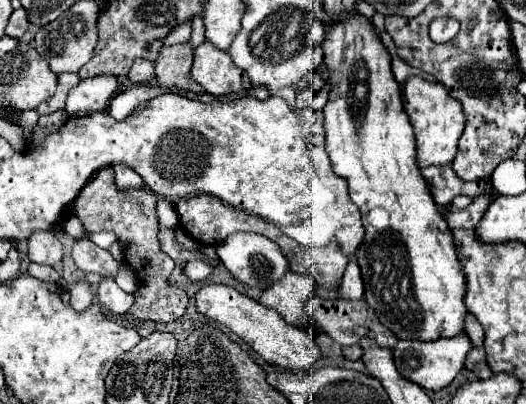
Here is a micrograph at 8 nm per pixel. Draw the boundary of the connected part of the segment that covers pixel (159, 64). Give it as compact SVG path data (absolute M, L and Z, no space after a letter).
M189 43L163 47L155 61L155 77L163 87L205 93L201 85L191 77L191 65L193 65L193 47Z

